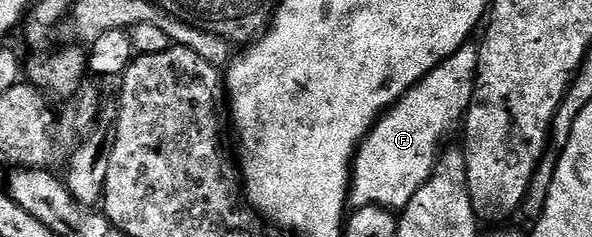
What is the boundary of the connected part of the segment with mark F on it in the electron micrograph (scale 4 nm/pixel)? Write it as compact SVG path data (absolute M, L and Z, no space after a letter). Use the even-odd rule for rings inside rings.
M474 41L463 44L375 122L358 146L351 164L349 200L355 208L379 205L391 211L400 211L420 187L426 185L440 156L442 139L457 125L459 128L470 106L478 71L478 46Z

